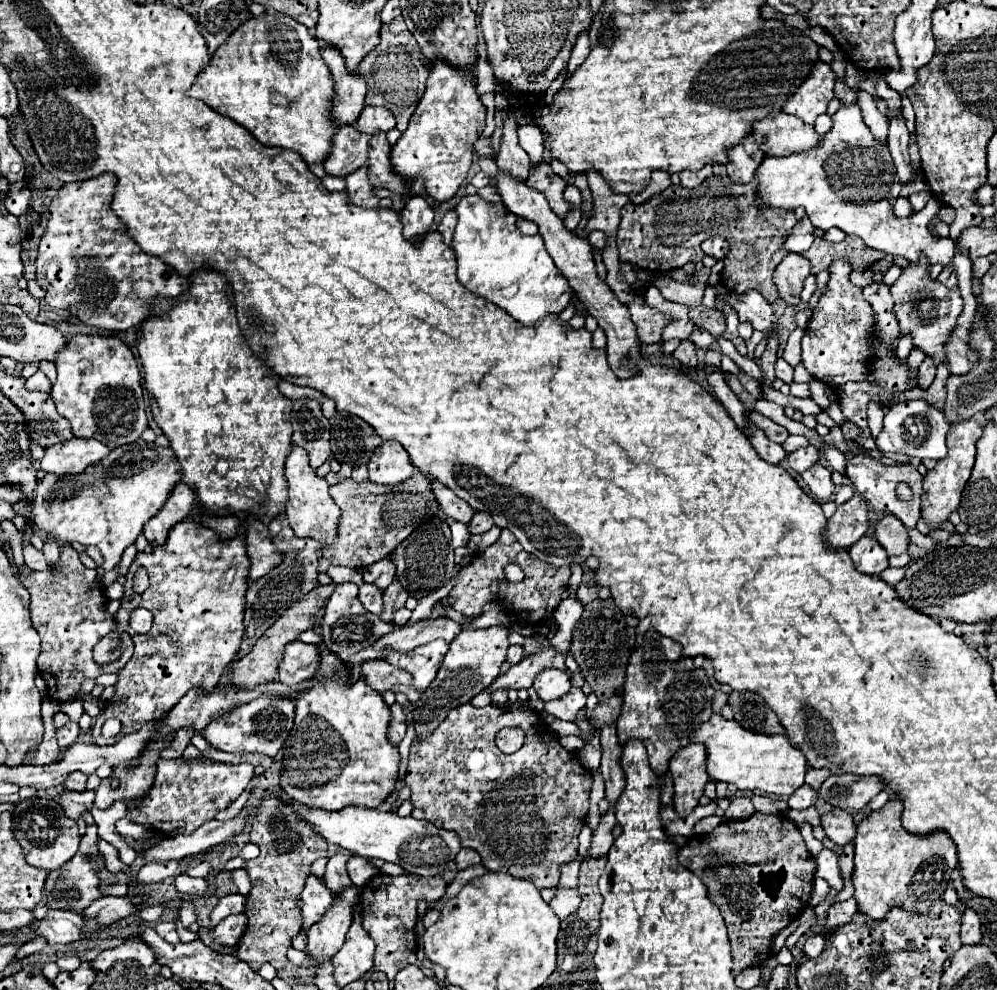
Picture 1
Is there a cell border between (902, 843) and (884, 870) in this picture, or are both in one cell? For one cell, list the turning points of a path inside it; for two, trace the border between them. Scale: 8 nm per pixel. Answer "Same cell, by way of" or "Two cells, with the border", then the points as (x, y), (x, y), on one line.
Same cell, by way of (890, 854)

